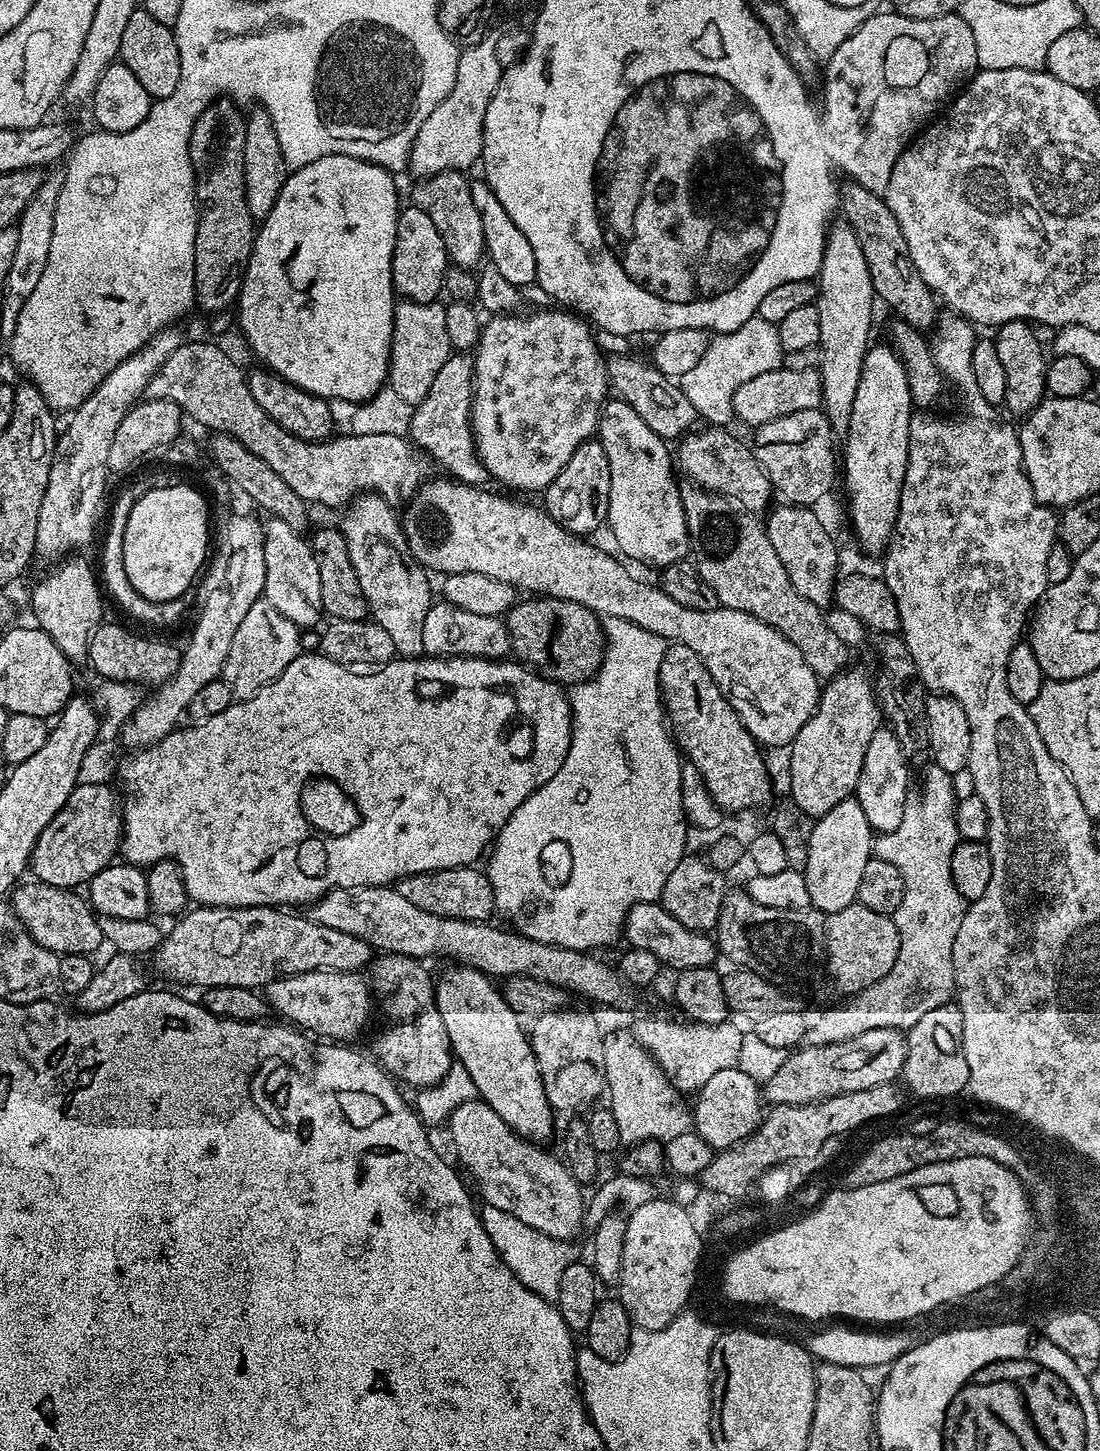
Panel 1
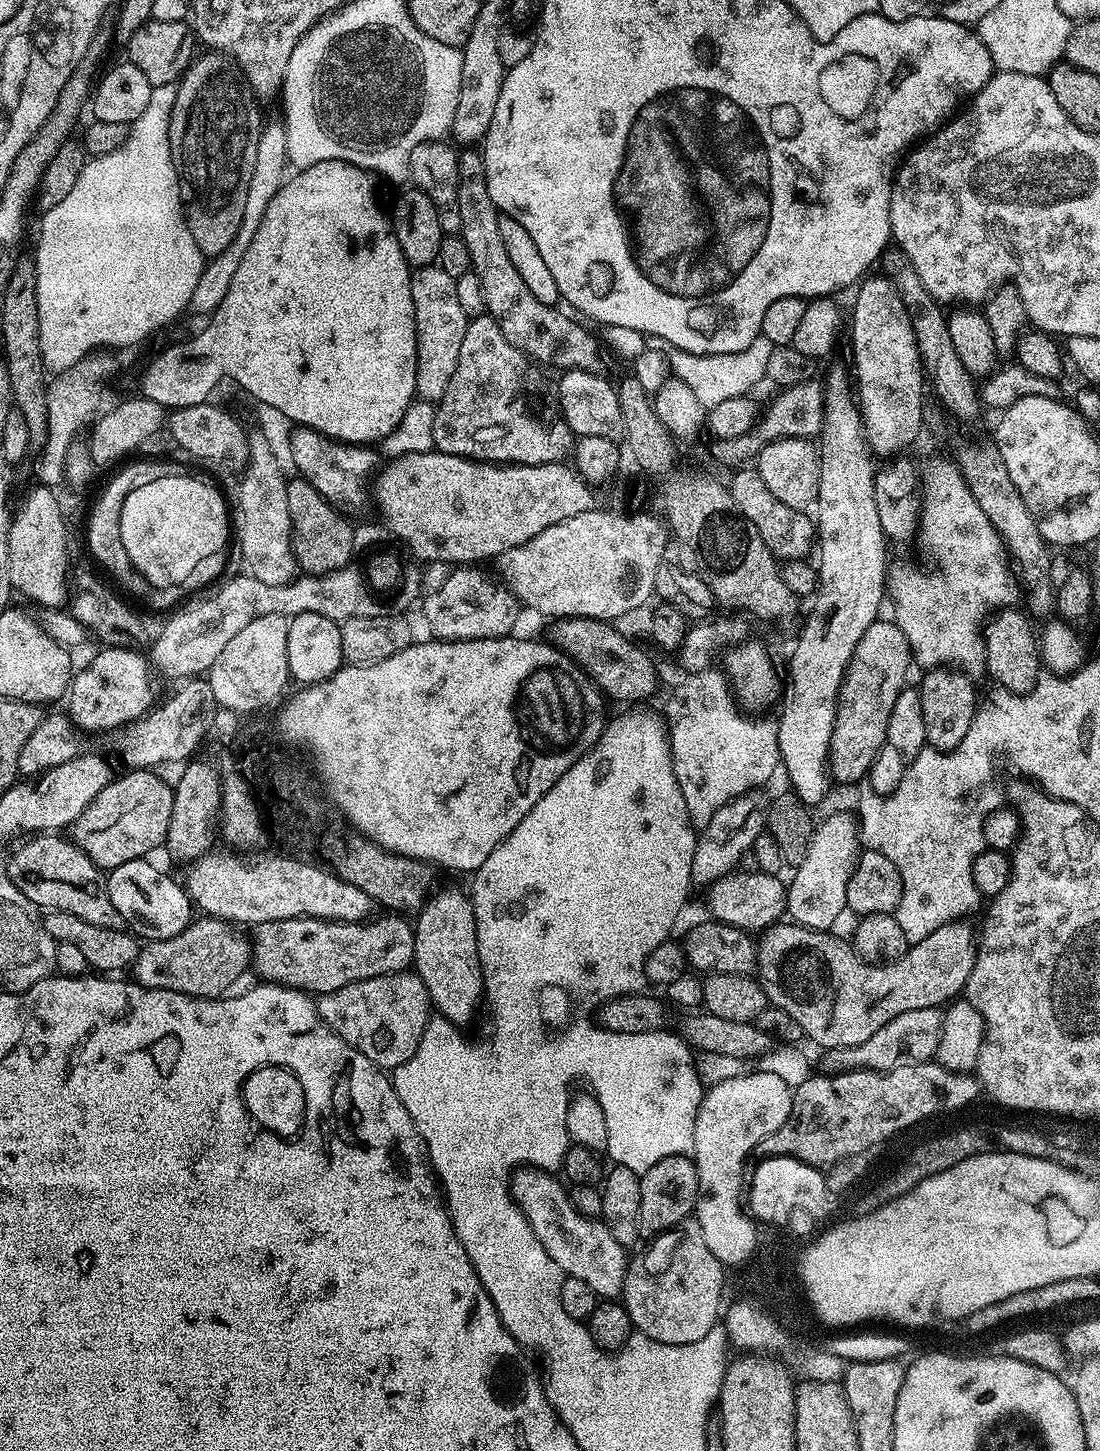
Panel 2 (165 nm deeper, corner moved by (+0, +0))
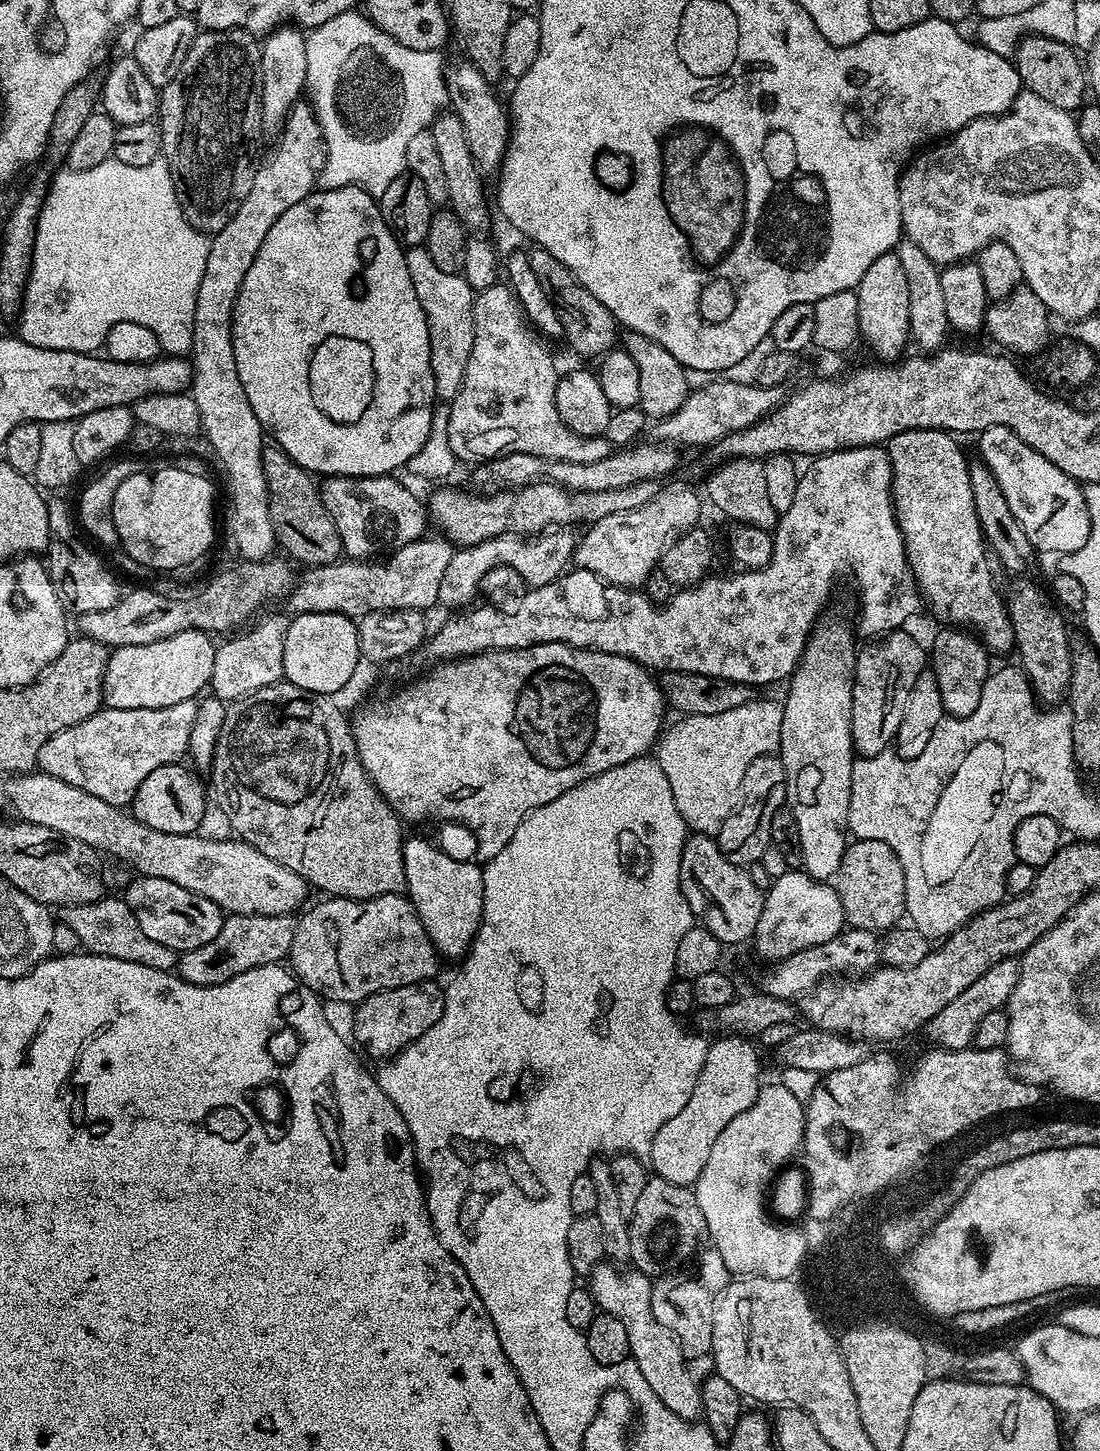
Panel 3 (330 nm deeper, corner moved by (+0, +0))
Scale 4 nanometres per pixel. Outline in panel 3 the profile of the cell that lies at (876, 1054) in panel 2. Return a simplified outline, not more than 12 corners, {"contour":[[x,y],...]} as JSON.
{"contour":[[1019,959],[970,982],[928,1021],[941,1049],[961,1052],[1007,1005]]}

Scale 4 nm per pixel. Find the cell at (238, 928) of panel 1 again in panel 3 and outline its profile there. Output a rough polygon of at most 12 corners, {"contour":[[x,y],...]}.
{"contour":[[407,895],[324,898],[287,963],[355,1006],[437,979],[442,957]]}

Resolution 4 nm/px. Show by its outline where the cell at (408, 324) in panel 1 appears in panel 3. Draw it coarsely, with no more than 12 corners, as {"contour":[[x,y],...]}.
{"contour":[[423,246],[404,257],[428,319],[436,395],[474,350],[474,289]]}

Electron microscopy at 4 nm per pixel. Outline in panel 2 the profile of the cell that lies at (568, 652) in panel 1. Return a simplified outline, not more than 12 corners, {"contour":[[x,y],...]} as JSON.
{"contour":[[566,616],[551,643],[609,701],[655,694],[655,662],[615,623]]}

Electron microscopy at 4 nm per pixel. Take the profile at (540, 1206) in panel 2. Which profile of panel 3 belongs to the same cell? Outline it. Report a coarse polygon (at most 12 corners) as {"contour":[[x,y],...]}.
{"contour":[[602,1262],[597,1309],[622,1322],[630,1358],[678,1418],[699,1421],[700,1384],[654,1318],[653,1281]]}

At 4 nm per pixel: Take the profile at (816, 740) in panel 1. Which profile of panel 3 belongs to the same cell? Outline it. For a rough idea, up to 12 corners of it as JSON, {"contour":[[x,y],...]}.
{"contour":[[897,630],[856,654],[852,746],[889,751],[930,656]]}

